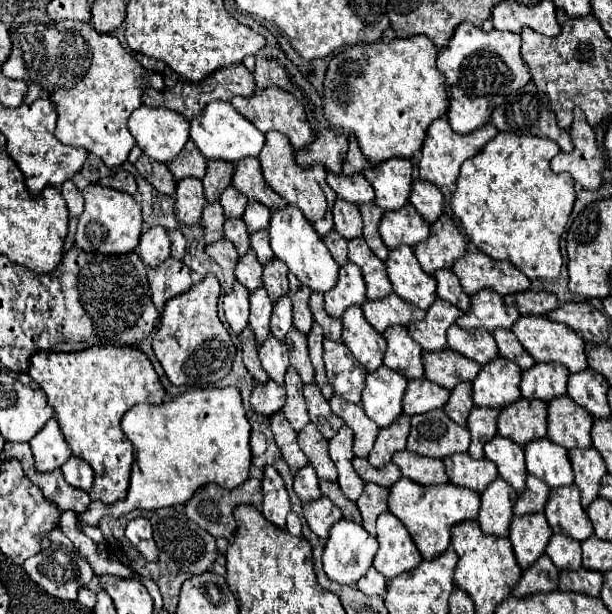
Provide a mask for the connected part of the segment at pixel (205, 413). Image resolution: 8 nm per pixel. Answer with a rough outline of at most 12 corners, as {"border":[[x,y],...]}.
{"border":[[237,387],[135,405],[129,493],[77,515],[99,525],[183,505],[249,477]]}

